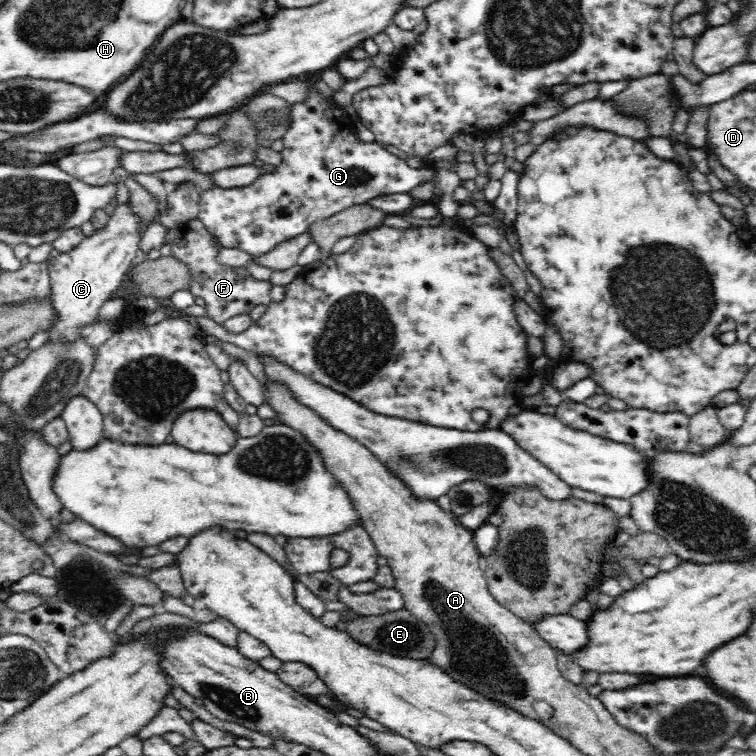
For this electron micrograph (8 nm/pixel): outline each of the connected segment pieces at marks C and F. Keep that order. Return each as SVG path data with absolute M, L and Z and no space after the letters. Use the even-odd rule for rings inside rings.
M134 175L126 179L125 186L128 187L132 200L129 206L118 205L105 228L97 230L91 237L85 237L70 252L60 253L46 260L50 275L50 294L47 300L50 300L54 309L54 322L48 326L50 331L47 331L46 343L68 344L84 339L91 326L98 322L99 308L120 288L124 274L132 266L141 241L136 214L145 222L152 223L159 210L158 201L134 181Z
M199 219L181 223L176 238L171 242L171 254L179 258L189 268L191 274L189 291L194 296L203 298L206 302L204 317L218 325L223 325L233 316L249 313L255 306L260 306L260 304L268 306L272 302L270 291L274 285L270 280L254 279L245 268L234 268L220 264L216 259L220 248L216 238L208 233L208 229Z

